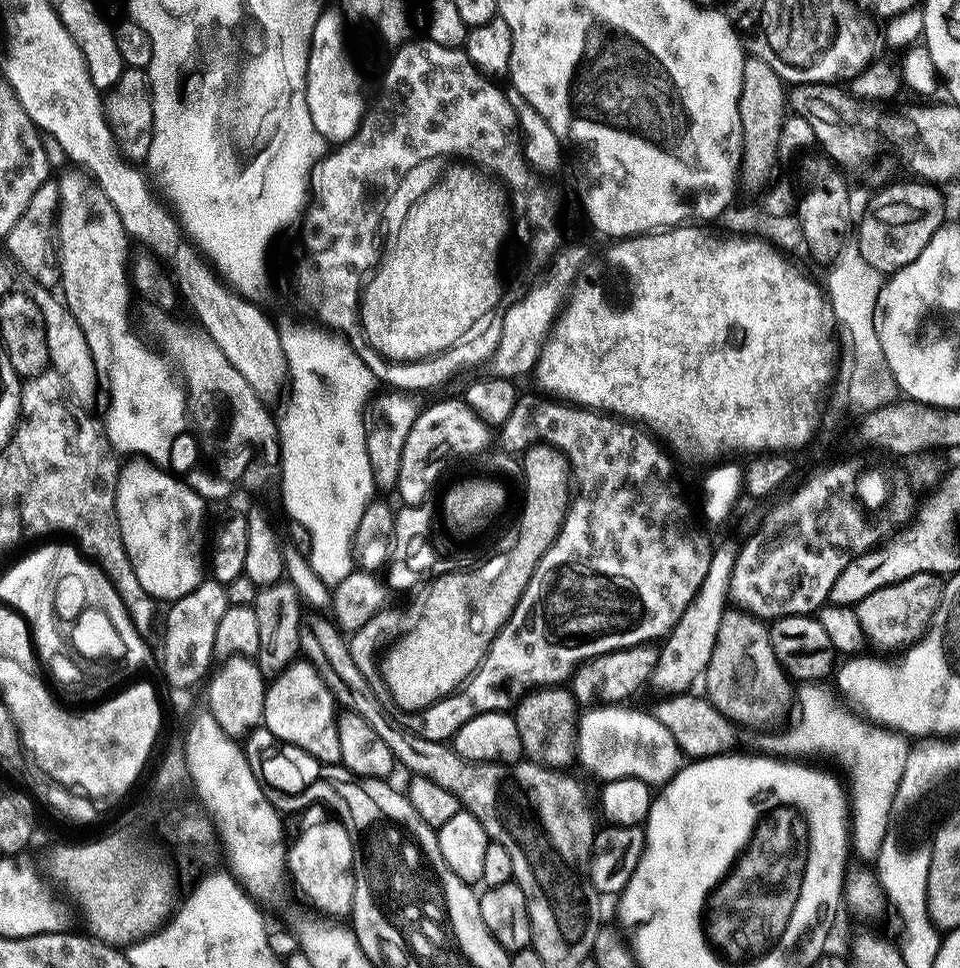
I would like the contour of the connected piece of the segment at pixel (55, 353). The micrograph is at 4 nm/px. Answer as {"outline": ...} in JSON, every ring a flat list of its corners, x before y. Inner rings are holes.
{"outline":[[16,267,13,271,12,291,26,295,34,302,35,306,42,313,43,325,46,326,46,346,48,360,56,371,63,375,67,391,74,396,73,401,86,406,93,402,94,394,100,383,100,375,93,362,93,356,89,352,89,343,86,336,82,333,82,328,70,314,63,301,51,290,40,282,35,281,26,270],[56,295,56,297,54,296]]}

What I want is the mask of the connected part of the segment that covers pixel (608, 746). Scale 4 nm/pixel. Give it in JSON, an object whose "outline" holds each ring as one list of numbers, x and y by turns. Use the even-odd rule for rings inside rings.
{"outline":[[592,706,581,711,576,725,575,759,592,776,597,776,600,782,617,780,618,778,638,778,645,780,649,786,663,786,680,771,686,756,676,745,672,732,651,711,639,712,632,706]]}

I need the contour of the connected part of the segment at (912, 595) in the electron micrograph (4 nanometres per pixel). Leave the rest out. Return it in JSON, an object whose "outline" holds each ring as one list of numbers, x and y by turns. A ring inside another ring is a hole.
{"outline":[[919,572,905,580,894,582,885,588,866,594,855,605,856,617,862,626,865,637,880,648,907,649,924,634,931,620,931,615,939,604,942,580,931,572]]}

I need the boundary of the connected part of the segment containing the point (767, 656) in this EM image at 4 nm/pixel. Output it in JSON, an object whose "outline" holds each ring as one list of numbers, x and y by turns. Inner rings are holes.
{"outline":[[729,606,724,609,722,622,718,626,718,638,714,642,714,654,710,654,710,662,706,666,702,677,703,691,706,698,720,711,725,721,738,724,772,724,775,720,783,718,788,707,794,704,794,688,790,677,784,667,778,662,774,650,770,646,768,637,769,625,755,617,750,612,744,611,739,606]]}

